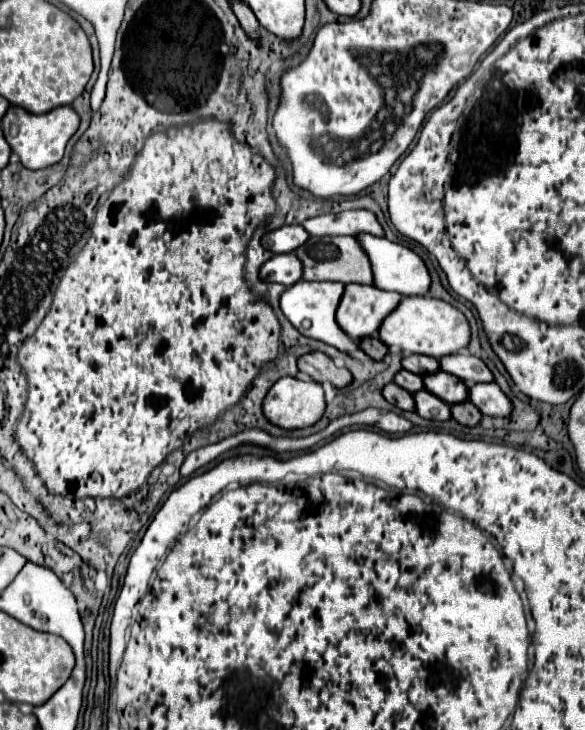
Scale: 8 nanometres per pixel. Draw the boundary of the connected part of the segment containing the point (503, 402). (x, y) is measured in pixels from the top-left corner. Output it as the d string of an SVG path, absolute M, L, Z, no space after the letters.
M478 383L470 387L470 401L488 417L510 417L512 403L496 383Z

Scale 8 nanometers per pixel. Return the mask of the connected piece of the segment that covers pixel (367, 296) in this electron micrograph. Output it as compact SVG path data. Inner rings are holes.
M348 285L340 301L336 321L354 341L360 341L360 337L374 337L382 321L400 301L400 293L382 291L372 285Z

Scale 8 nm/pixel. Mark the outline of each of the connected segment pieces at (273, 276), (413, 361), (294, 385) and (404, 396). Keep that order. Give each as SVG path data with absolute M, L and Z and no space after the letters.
M294 253L286 255L274 255L270 261L266 261L260 269L260 277L270 283L282 283L286 287L294 285L302 279L302 265L300 259Z
M408 355L408 357L404 357L402 365L404 365L406 371L416 373L416 375L420 375L420 377L424 377L424 375L428 375L428 373L440 371L440 361L428 357L428 355Z
M282 377L272 385L272 389L264 397L264 417L272 425L278 425L286 431L312 427L314 423L318 423L322 419L324 409L326 409L324 389L316 381L300 381L296 377Z
M390 383L390 385L384 387L382 393L384 393L384 399L388 403L396 405L398 409L402 409L402 411L414 411L414 397L406 389L400 389L394 383Z

